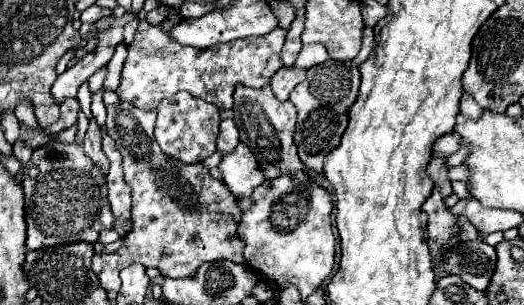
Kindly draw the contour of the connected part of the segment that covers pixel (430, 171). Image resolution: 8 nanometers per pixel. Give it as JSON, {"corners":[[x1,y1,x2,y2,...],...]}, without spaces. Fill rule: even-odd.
{"corners":[[431,159,429,167,427,167,427,175,433,179,435,187,439,189,441,197,447,199,453,191,451,191,451,181,447,179,447,167,445,167,445,159]]}

